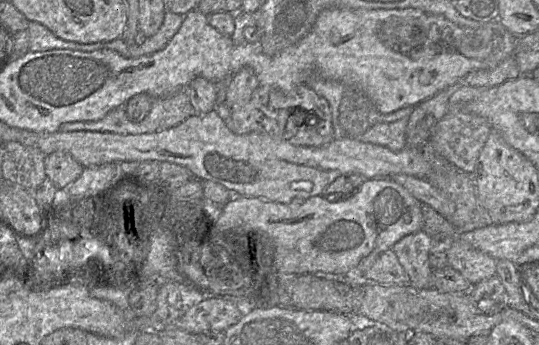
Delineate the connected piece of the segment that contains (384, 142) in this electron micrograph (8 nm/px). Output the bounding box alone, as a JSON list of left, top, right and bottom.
[355,117,409,152]

